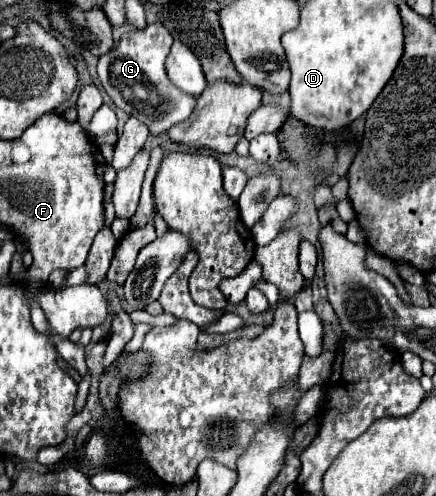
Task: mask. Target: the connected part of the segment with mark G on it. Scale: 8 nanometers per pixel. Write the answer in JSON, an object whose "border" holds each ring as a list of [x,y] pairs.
{"border":[[[152,23],[144,31],[126,33],[120,43],[98,61],[98,77],[110,99],[116,107],[142,121],[150,135],[166,133],[172,125],[188,119],[196,107],[196,97],[178,89],[166,75],[164,61],[170,47],[170,31],[162,23]]]}

